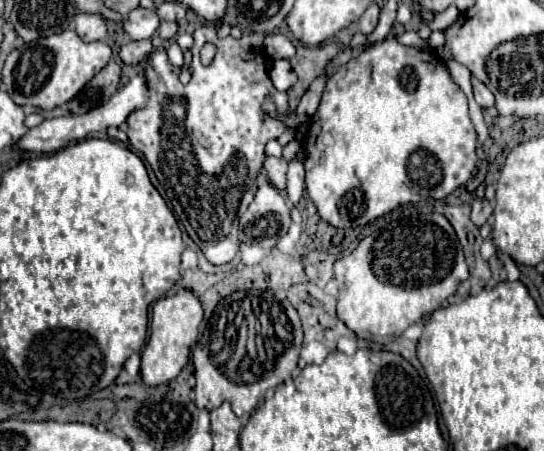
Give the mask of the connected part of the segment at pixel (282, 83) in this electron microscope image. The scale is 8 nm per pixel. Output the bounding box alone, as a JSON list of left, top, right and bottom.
[271,59,297,91]

